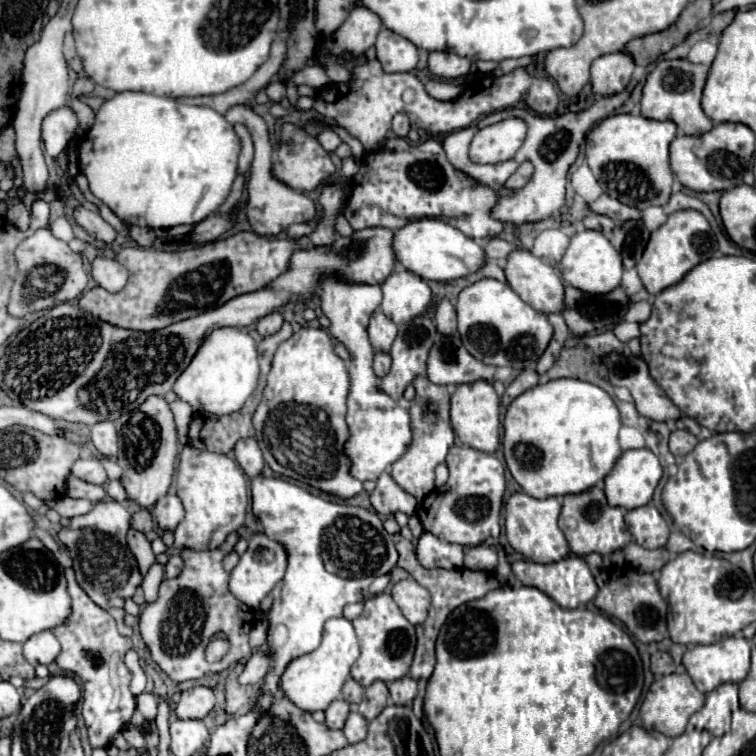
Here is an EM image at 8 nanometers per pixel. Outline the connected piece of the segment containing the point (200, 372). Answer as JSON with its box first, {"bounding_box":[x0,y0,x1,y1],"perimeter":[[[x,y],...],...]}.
{"bounding_box":[174,328,260,416],"perimeter":[[[216,328],[216,332],[206,336],[204,344],[200,344],[200,352],[196,352],[188,368],[176,380],[174,392],[196,412],[222,416],[242,408],[246,398],[258,386],[258,376],[260,366],[254,338],[242,328]]]}

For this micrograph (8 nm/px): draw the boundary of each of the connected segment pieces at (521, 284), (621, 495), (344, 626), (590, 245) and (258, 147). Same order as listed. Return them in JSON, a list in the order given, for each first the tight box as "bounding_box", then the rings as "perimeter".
[{"bounding_box":[504,250,564,312],"perimeter":[[[514,250],[504,268],[512,290],[538,312],[560,312],[564,308],[564,284],[550,264],[528,250]]]},{"bounding_box":[604,448,662,510],"perimeter":[[[648,448],[626,450],[604,478],[608,504],[626,510],[640,508],[652,500],[654,488],[662,478],[662,466]]]},{"bounding_box":[280,618,360,712],"perimeter":[[[332,618],[324,624],[322,644],[310,654],[298,656],[286,666],[280,678],[280,688],[298,708],[306,712],[326,710],[334,700],[340,698],[344,682],[354,680],[350,676],[350,670],[352,670],[352,664],[358,660],[358,656],[360,656],[360,646],[358,646],[358,638],[352,622],[346,618]]]},{"bounding_box":[558,230,622,294],"perimeter":[[[584,230],[584,232],[574,234],[558,268],[562,272],[562,278],[570,286],[588,294],[608,294],[616,286],[620,286],[620,278],[622,278],[620,254],[612,248],[606,236],[596,230]]]},{"bounding_box":[228,106,316,236],"perimeter":[[[238,106],[238,108],[230,110],[228,118],[232,122],[242,122],[248,128],[248,132],[252,134],[252,142],[254,142],[254,160],[252,160],[250,176],[248,176],[248,184],[246,184],[246,188],[248,188],[246,216],[248,216],[250,226],[262,236],[278,236],[290,224],[310,222],[316,214],[314,202],[310,198],[306,198],[304,194],[300,194],[300,192],[288,188],[286,184],[282,184],[272,172],[272,146],[270,146],[266,122],[254,110],[250,110],[246,106]]]}]

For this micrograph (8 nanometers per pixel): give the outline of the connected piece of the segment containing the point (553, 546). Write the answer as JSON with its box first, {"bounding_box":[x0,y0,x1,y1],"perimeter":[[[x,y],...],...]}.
{"bounding_box":[504,492,568,564],"perimeter":[[[516,492],[506,502],[506,516],[504,516],[504,528],[506,538],[510,546],[520,552],[524,558],[538,562],[538,564],[552,564],[556,560],[562,560],[568,556],[568,542],[564,534],[558,528],[558,514],[560,514],[560,502],[556,498],[532,498],[524,492]]]}

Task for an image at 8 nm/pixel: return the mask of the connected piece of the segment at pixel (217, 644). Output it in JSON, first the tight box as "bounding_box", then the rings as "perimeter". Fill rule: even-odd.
{"bounding_box":[206,632,230,662],"perimeter":[[[218,632],[216,636],[212,636],[212,640],[208,642],[208,648],[206,648],[206,660],[208,662],[216,662],[216,660],[222,660],[226,656],[226,652],[230,650],[230,644],[228,644],[228,638]]]}

